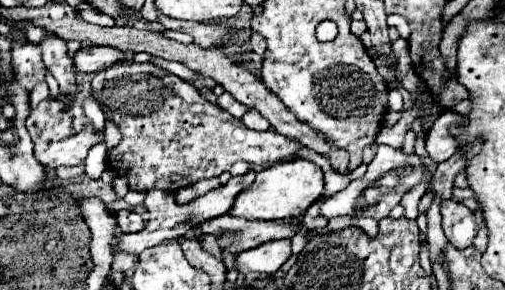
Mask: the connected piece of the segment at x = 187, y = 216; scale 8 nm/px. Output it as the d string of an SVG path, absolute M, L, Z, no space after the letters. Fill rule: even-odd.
M248 171L244 175L230 177L230 181L226 185L220 185L218 189L194 199L188 205L178 205L174 201L174 193L164 193L164 191L160 190L148 191L144 200L144 205L149 213L149 221L146 223L146 227L142 231L138 231L138 233L120 233L116 237L116 249L120 253L140 255L140 251L146 249L146 247L154 247L154 245L160 245L164 241L184 237L194 225L202 223L204 219L212 219L212 217L220 217L220 215L228 213L228 209L232 207L232 197L236 197L236 193L240 193L240 189L246 189L248 185L252 185L254 175L256 175L254 171Z

